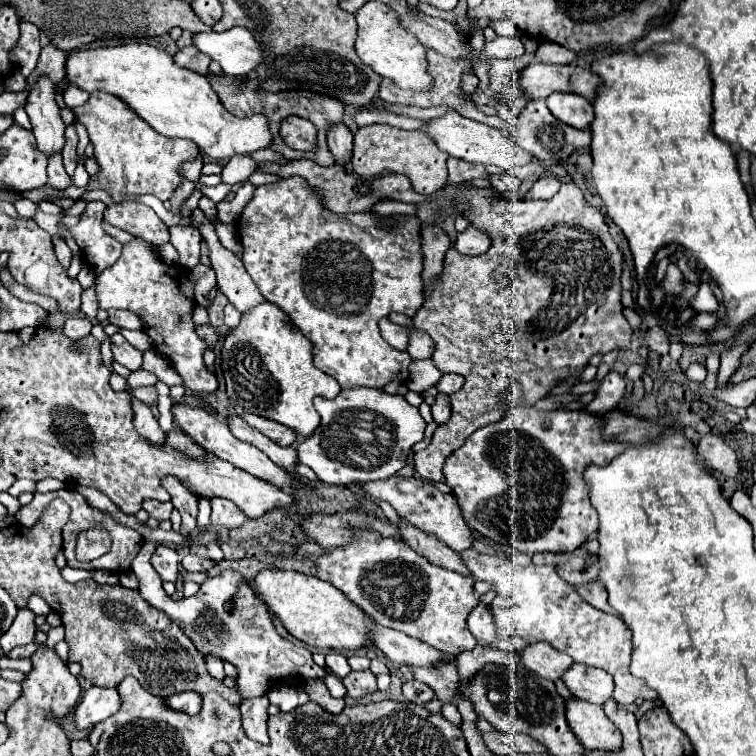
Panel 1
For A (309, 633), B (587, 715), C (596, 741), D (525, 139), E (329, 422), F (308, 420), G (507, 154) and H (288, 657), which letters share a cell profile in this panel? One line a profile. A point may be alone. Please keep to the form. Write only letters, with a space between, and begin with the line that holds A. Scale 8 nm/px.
A
B C
D
E
F
G
H

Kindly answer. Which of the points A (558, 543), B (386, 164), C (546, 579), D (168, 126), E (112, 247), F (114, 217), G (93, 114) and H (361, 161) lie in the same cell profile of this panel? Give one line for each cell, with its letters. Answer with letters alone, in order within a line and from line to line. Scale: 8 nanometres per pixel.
A
B H
C
D
E
F
G

